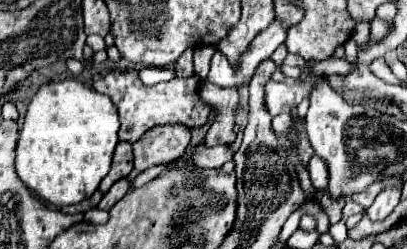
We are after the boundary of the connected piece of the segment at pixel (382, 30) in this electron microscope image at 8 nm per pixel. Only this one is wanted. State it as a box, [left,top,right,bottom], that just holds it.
[368,17,389,43]

